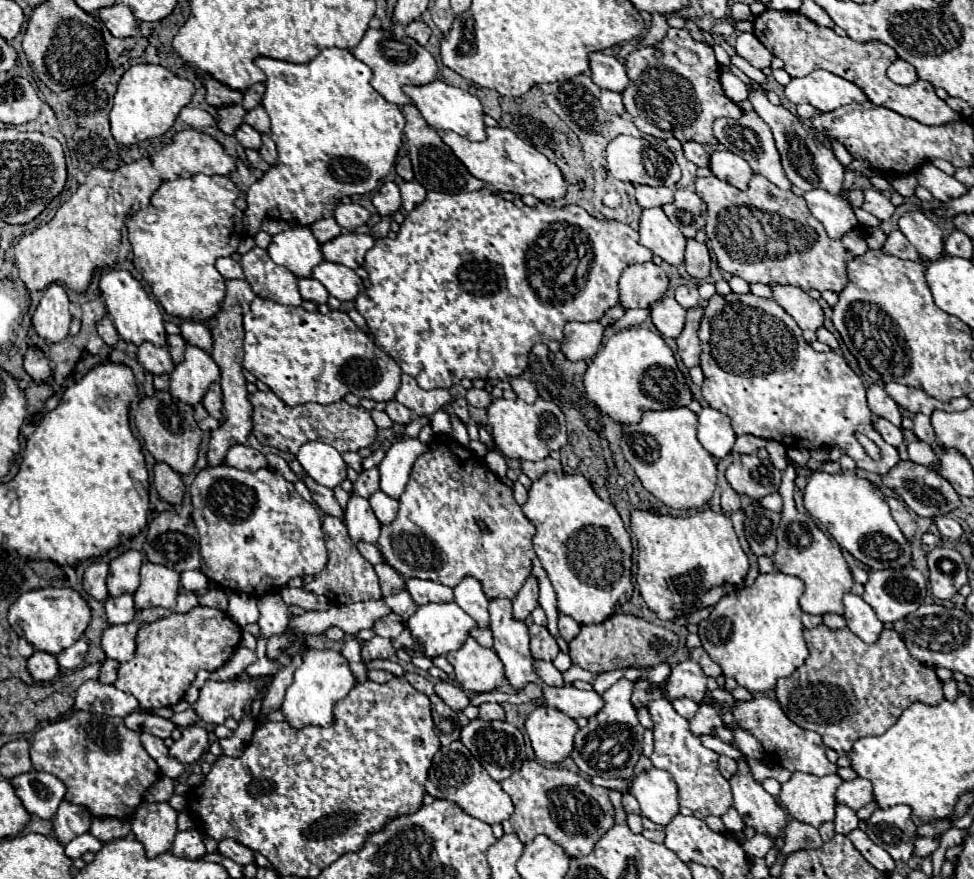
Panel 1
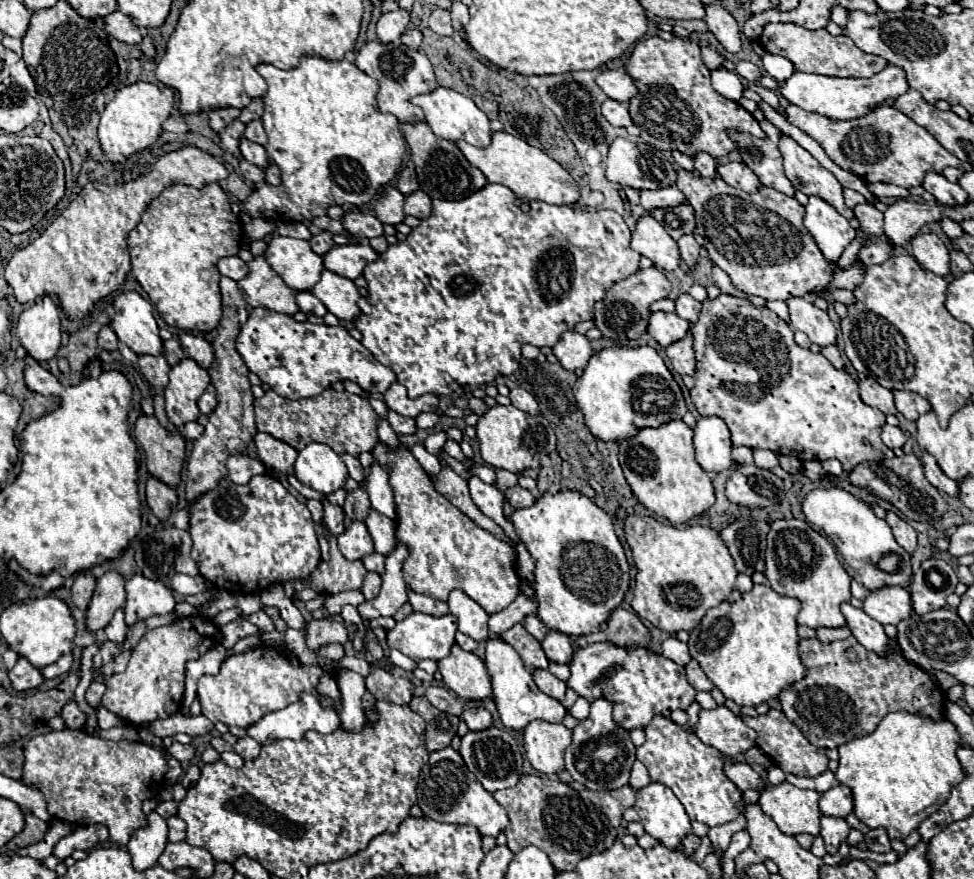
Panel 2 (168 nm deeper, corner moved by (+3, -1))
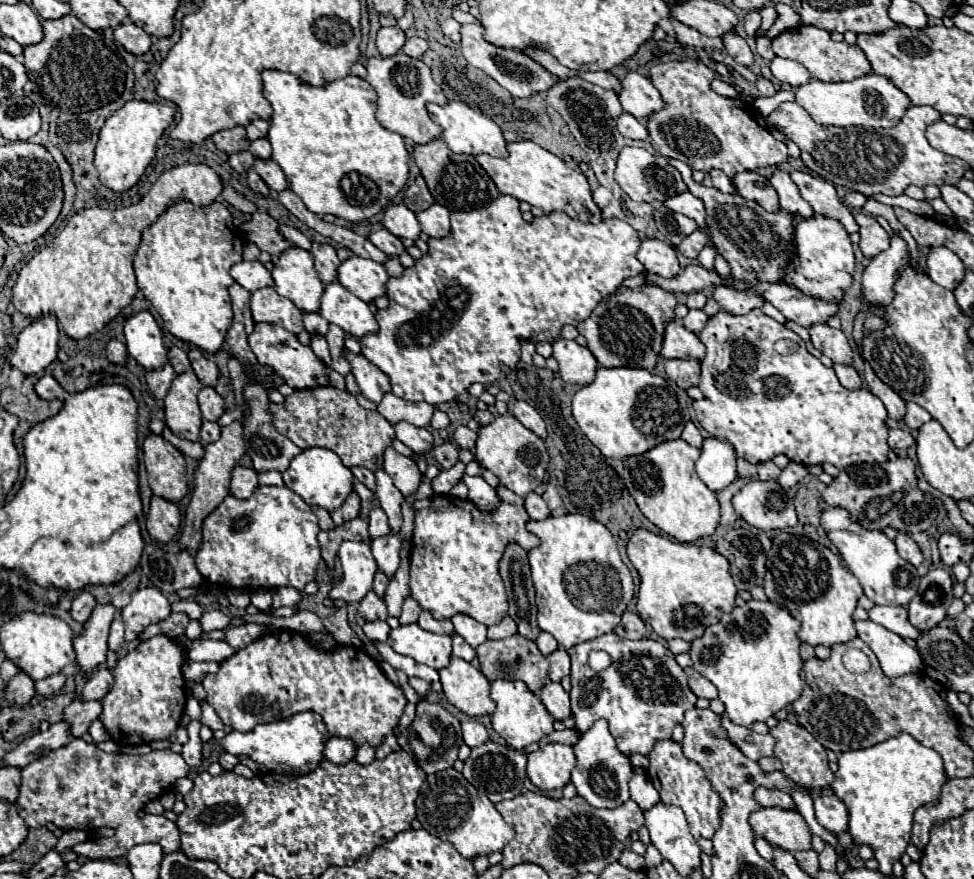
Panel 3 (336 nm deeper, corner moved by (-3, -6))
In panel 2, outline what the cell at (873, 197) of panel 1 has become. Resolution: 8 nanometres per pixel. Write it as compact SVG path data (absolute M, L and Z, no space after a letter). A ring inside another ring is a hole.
M862 203L854 207L854 215L860 221L860 227L866 235L882 235L884 231L884 213L878 211L872 203Z

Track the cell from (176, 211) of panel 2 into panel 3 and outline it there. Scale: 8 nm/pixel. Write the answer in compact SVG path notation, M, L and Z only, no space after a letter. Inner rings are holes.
M178 202L170 206L150 228L142 234L142 244L134 256L134 274L138 280L138 288L146 296L146 300L156 308L162 318L162 326L188 344L198 346L202 352L216 354L226 338L226 332L232 324L232 306L228 288L234 284L230 276L230 268L242 260L242 248L246 238L238 234L232 224L232 214L220 202L210 206L194 206L190 202Z

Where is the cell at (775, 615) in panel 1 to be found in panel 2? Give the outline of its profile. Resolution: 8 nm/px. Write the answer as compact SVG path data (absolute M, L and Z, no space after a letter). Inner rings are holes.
M754 585L752 591L742 593L742 599L736 603L720 603L718 607L710 609L700 625L690 631L688 647L690 655L702 665L704 673L710 677L710 681L724 693L726 699L736 701L736 705L758 705L766 703L778 693L804 677L806 667L800 661L798 655L798 633L796 633L796 615L800 611L800 601L796 597L780 595L770 585Z

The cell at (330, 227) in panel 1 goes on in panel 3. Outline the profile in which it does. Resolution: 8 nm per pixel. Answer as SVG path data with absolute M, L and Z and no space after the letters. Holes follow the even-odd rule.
M312 244L312 258L322 284L332 284L336 280L336 270L340 266L336 250L330 244Z

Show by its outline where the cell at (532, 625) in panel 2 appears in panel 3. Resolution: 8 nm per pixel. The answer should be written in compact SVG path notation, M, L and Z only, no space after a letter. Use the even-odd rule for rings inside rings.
M542 632L542 634L536 638L536 646L540 648L540 652L542 652L544 656L548 656L548 654L552 654L554 650L560 648L560 644L558 644L558 642L554 640L554 636L548 634L548 632Z

